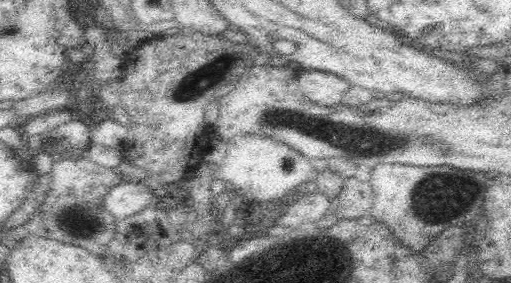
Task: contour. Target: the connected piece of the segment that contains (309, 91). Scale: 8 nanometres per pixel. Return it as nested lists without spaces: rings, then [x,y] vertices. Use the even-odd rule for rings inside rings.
[[[302,70],[298,78],[301,92],[315,104],[334,106],[338,104],[344,94],[350,90],[350,84],[330,72],[316,72],[316,70]]]

